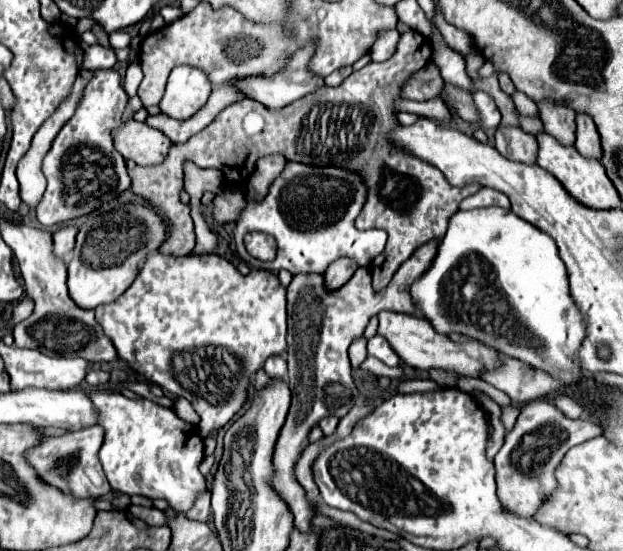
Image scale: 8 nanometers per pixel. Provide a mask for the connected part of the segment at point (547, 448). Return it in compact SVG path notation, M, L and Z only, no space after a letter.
M530 401L530 405L522 405L520 415L516 419L516 425L506 433L504 437L504 445L502 449L496 453L494 457L494 465L496 465L496 483L498 483L498 497L504 505L504 509L512 511L518 517L534 517L538 505L548 497L548 493L552 493L556 489L556 477L554 471L558 467L558 463L562 461L562 457L566 455L566 451L574 445L580 445L592 437L602 435L602 427L590 419L568 419L560 409L556 409L556 405L548 403L548 401Z

